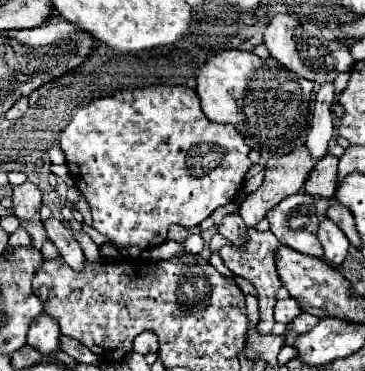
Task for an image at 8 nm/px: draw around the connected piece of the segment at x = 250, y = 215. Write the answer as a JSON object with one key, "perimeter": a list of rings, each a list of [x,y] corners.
{"perimeter":[[[297,145],[297,147],[295,147],[291,153],[287,153],[287,155],[271,157],[271,159],[267,161],[267,167],[265,167],[265,181],[261,183],[261,187],[259,187],[257,191],[249,193],[249,195],[245,197],[245,201],[243,201],[243,205],[241,205],[241,211],[239,211],[239,213],[243,215],[245,225],[247,225],[247,227],[253,227],[255,223],[259,223],[259,221],[267,215],[267,211],[269,211],[275,203],[283,201],[283,199],[289,197],[289,195],[299,193],[301,187],[303,187],[303,183],[307,181],[307,175],[311,173],[311,169],[313,169],[315,163],[317,163],[317,161],[313,161],[313,157],[309,155],[309,149],[307,149],[305,145]]]}

